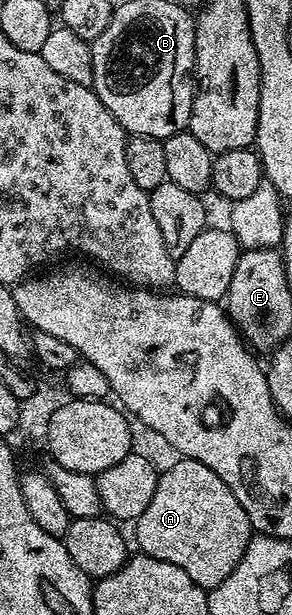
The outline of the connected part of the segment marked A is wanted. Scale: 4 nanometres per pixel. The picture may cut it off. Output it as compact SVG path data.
M180 457L175 461L159 472L154 497L150 497L146 513L135 520L137 548L186 569L198 586L211 589L226 581L234 565L242 561L242 553L246 553L254 534L250 517L214 469L206 469L193 459Z

